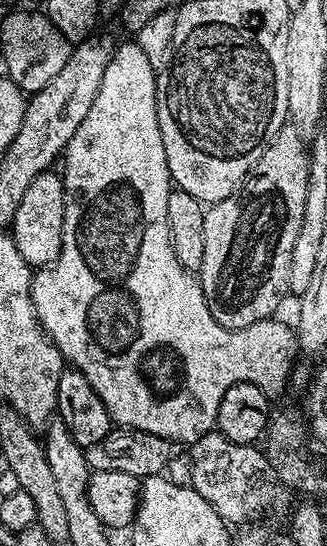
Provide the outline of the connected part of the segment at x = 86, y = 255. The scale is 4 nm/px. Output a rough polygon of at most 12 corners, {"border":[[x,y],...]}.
{"border":[[153,60],[64,146],[42,329],[113,424],[191,445],[298,335],[214,321],[178,261]]}

